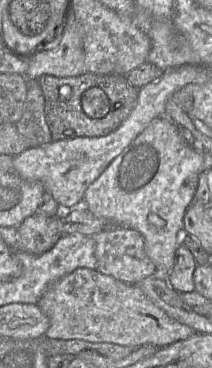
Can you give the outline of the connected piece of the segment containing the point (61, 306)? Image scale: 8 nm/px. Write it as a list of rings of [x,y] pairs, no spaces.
[[[77,268],[70,274],[49,286],[37,302],[41,311],[48,317],[50,326],[45,336],[62,340],[85,340],[106,342],[122,346],[153,345],[163,348],[177,341],[183,341],[196,332],[187,325],[170,318],[162,309],[149,300],[138,285],[128,284],[97,269]]]

